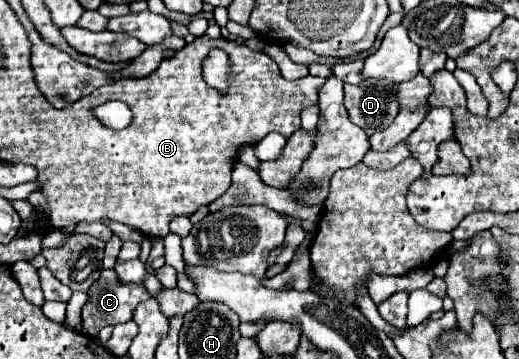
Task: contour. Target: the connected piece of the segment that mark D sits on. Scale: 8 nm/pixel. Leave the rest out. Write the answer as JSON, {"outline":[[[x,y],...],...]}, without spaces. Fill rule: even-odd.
{"outline":[[[365,79],[359,85],[345,85],[345,109],[349,119],[367,135],[389,127],[399,113],[397,85],[385,79]]]}

